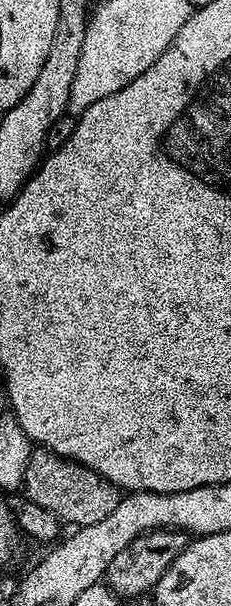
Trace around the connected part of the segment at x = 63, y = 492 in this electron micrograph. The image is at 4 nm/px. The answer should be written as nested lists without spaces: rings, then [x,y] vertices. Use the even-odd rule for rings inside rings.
[[[43,449],[31,452],[22,491],[29,499],[42,505],[42,509],[54,513],[61,524],[72,523],[73,528],[98,525],[98,521],[110,517],[110,513],[118,509],[122,498],[120,488],[115,487],[109,479],[104,479],[97,471]]]

